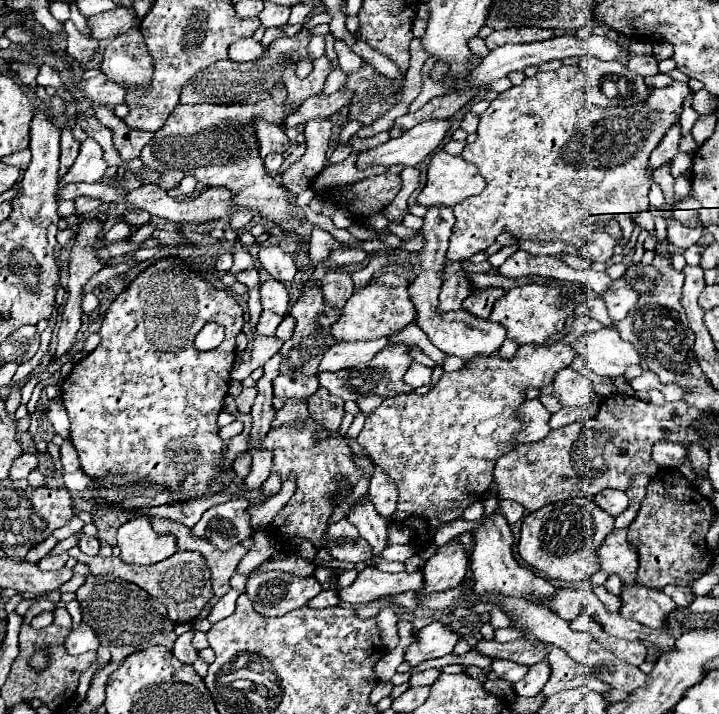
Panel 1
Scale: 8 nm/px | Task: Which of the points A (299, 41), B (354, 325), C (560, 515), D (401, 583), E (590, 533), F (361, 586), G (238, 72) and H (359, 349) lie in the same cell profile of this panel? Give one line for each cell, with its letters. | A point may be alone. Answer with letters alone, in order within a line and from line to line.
A G
B
C E
D F
H

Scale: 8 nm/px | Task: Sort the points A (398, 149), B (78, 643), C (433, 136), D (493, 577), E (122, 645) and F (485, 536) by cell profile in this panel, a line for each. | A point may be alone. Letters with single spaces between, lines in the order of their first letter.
A C
B
D F
E

